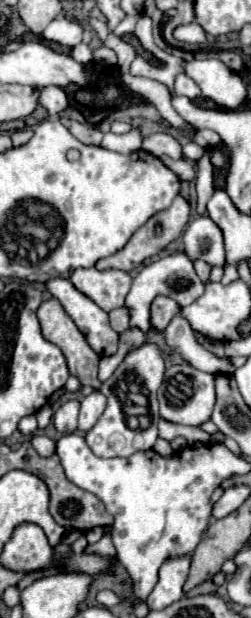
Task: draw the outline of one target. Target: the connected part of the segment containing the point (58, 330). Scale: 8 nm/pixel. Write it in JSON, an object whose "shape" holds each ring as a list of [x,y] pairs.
{"shape":[[[50,298],[50,300],[42,302],[40,308],[38,308],[38,320],[40,320],[40,326],[42,326],[44,338],[46,338],[48,342],[56,344],[56,346],[62,350],[62,354],[66,356],[70,374],[76,376],[82,386],[92,386],[92,388],[98,390],[98,388],[102,386],[102,382],[100,382],[98,376],[96,376],[96,374],[98,374],[98,360],[100,360],[100,356],[88,346],[86,338],[84,338],[82,332],[76,328],[74,320],[64,312],[62,304],[60,304],[56,298]]]}

